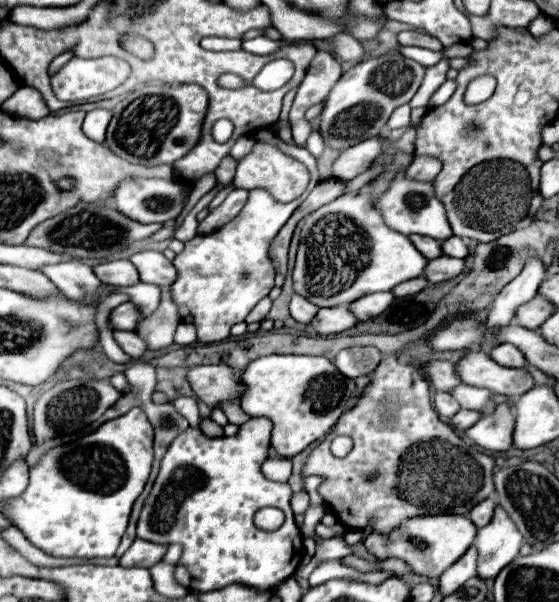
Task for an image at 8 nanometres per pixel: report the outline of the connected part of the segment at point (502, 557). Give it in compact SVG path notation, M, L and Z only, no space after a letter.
M496 506L492 522L480 528L474 540L478 548L478 576L494 578L498 572L518 556L522 546L522 534L510 520L502 506Z

